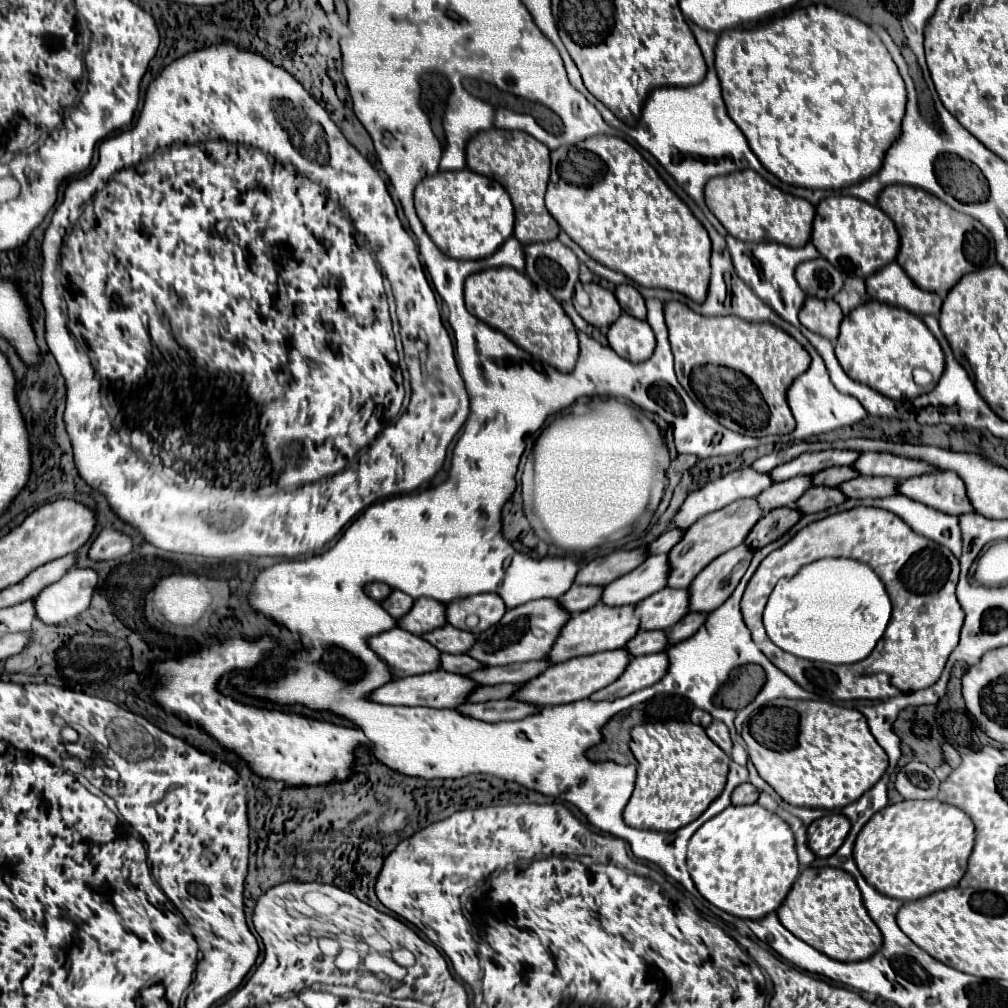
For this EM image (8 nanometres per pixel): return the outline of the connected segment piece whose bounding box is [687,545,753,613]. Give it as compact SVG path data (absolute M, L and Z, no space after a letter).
M739 545L737 549L731 549L729 553L723 553L721 557L717 557L717 561L709 563L709 569L703 569L695 579L693 585L689 585L689 611L691 613L711 613L715 611L719 605L723 605L727 601L727 597L731 597L731 593L735 591L735 587L739 585L741 577L745 575L745 569L749 567L753 553L747 545Z

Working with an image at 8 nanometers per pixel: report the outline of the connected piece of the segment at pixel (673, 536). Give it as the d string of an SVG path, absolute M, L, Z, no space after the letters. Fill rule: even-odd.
M669 529L669 531L665 531L659 539L655 539L653 543L649 543L649 545L645 547L645 551L647 551L647 555L669 553L669 549L671 549L675 543L679 543L681 537L683 537L683 531L681 531L681 529Z

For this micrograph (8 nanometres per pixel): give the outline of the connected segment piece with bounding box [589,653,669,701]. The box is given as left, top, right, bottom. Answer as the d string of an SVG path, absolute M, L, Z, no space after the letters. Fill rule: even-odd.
M651 653L651 655L635 657L629 661L629 665L625 667L625 671L621 673L621 677L615 683L599 689L589 699L609 701L609 699L617 699L617 697L629 695L633 691L639 691L643 687L655 685L667 673L667 665L669 665L667 653Z

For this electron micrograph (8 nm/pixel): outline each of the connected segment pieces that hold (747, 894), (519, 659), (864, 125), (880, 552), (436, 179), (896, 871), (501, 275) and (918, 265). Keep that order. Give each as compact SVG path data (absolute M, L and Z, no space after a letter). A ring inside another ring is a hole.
M753 803L747 807L731 805L703 823L689 841L687 869L709 903L741 919L761 919L783 903L799 875L799 861L789 825Z
M537 599L515 609L507 609L507 613L497 625L477 635L467 655L475 657L481 665L511 665L543 659L549 653L551 645L555 643L561 625L565 625L569 617L571 615L555 599Z
M811 5L811 7L795 9L783 17L773 19L771 23L765 23L755 29L727 29L725 33L719 35L719 41L715 47L715 69L717 69L717 77L721 81L723 101L725 101L729 117L743 131L749 147L753 149L757 159L763 163L763 167L767 171L771 171L775 177L779 177L783 183L789 183L789 185L799 185L799 187L807 187L807 189L841 189L841 187L853 185L853 183L873 175L881 167L885 149L897 137L903 115L905 115L905 103L907 103L905 83L899 75L897 65L889 57L889 51L885 49L883 41L859 19L845 15L837 9L825 7L825 5Z
M853 507L809 523L789 543L769 553L747 583L741 599L741 613L755 645L773 665L777 665L805 691L811 691L821 699L829 697L841 701L889 699L927 689L941 677L951 651L959 643L959 629L965 617L955 597L957 577L959 559L947 547L913 533L909 525L891 511L877 507ZM823 557L851 557L867 563L879 575L885 591L889 593L893 613L885 629L885 637L877 643L877 649L859 663L865 667L867 675L841 675L841 665L825 665L793 657L773 645L763 629L761 613L775 583L783 577L793 577L801 567Z
M469 169L425 177L415 189L415 209L433 243L453 259L485 259L513 235L515 211L507 191Z
M937 799L905 800L895 805L887 805L871 821L865 823L855 841L853 857L865 881L873 885L879 893L901 901L911 901L931 895L933 891L955 887L967 871L967 859L973 849L973 839L973 821L961 809L941 803Z
M509 267L473 273L465 281L465 303L477 319L505 333L515 345L531 353L535 359L563 373L573 371L579 355L577 329L565 315L561 305L553 299L553 295L533 285L533 281L529 281L525 273Z
M889 185L881 191L877 205L897 227L901 241L897 263L909 273L917 287L945 297L965 273L995 265L991 233L977 219L951 209L935 195L929 195L919 187Z

